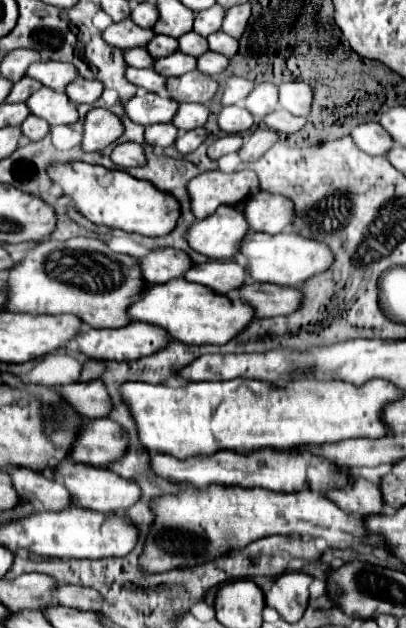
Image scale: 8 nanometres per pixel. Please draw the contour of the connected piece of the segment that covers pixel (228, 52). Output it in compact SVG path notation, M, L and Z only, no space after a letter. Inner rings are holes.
M223 31L211 33L211 35L207 37L207 41L209 41L209 49L211 49L211 51L217 51L217 53L221 53L221 55L225 55L225 57L233 57L235 51L237 51L237 39L229 37L229 35L223 33Z

